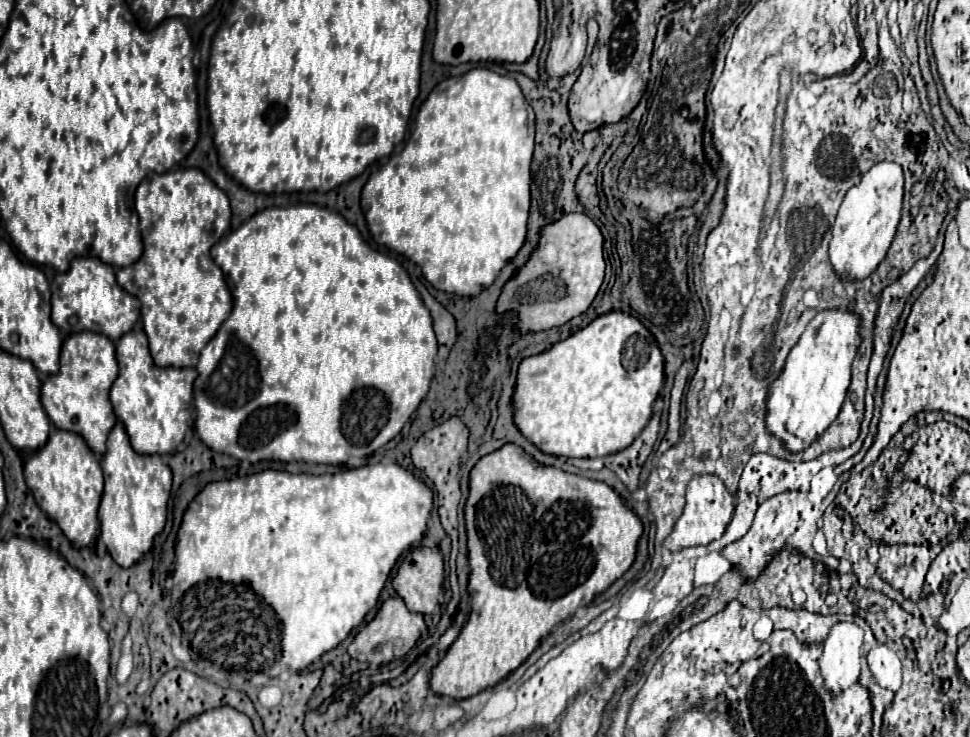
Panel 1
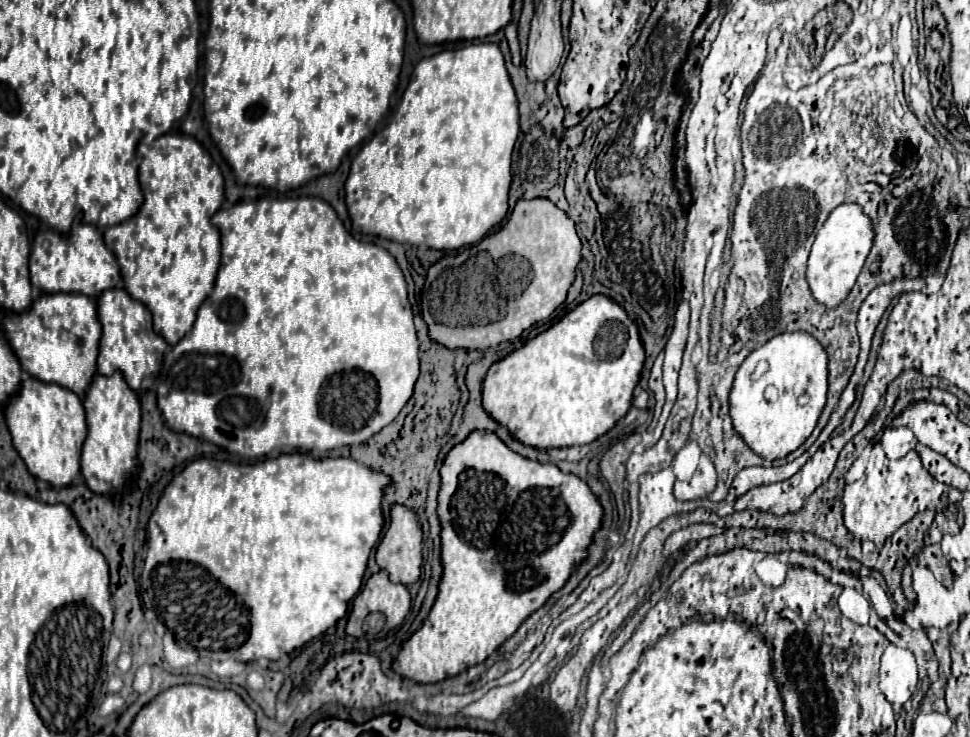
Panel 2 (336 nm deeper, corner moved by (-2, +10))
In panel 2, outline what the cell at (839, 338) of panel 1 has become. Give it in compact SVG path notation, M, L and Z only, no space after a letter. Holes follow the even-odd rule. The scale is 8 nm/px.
M785 332L773 336L765 346L753 350L745 362L741 364L733 390L729 396L731 404L731 418L733 428L741 434L741 438L749 444L749 448L763 456L765 460L779 460L787 454L795 452L815 430L817 420L827 404L827 392L829 392L829 372L827 372L827 352L823 352L823 346L815 336L809 332ZM759 366L767 366L767 370L759 376Z

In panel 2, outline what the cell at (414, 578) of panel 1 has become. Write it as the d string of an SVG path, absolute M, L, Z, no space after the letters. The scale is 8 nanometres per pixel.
M393 506L391 508L391 524L381 540L381 544L377 546L377 554L375 554L377 564L389 572L391 582L397 584L415 584L421 578L421 564L423 564L423 532L421 526L417 522L415 512L403 508L403 506Z

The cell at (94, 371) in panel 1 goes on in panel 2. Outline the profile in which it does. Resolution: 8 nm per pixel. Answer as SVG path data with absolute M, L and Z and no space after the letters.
M43 294L23 314L1 314L5 338L19 358L21 368L41 382L59 384L85 400L87 388L97 372L101 324L97 304L83 294Z

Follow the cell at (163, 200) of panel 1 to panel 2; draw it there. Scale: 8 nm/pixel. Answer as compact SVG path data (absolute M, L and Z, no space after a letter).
M165 134L155 140L141 140L137 146L137 164L145 202L131 222L105 228L103 238L121 266L125 290L149 308L155 334L163 336L171 346L175 346L193 328L199 304L207 300L215 286L221 246L219 230L209 220L221 208L225 198L223 176L219 166L199 146L199 142L185 134Z

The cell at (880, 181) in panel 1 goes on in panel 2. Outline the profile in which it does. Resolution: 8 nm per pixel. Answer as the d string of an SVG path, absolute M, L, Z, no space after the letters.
M855 202L841 204L829 214L825 224L817 232L817 238L809 254L809 268L807 268L807 282L817 302L835 308L847 298L865 264L865 258L871 252L873 238L875 232L873 232L871 218L863 212L863 208L859 208L859 204Z

